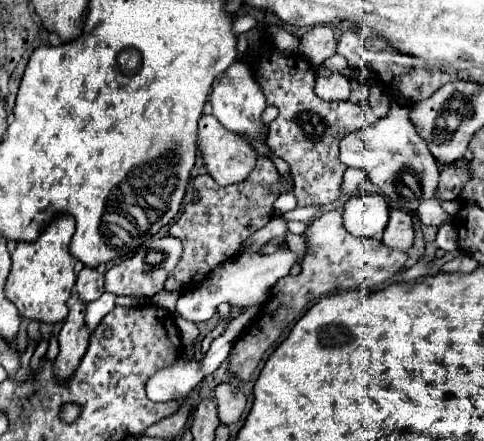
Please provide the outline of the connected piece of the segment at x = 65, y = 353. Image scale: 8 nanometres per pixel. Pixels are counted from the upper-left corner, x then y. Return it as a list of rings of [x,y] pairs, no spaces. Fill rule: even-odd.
[[[72,294],[68,300],[68,308],[70,308],[70,312],[68,312],[62,332],[58,336],[60,354],[54,362],[54,376],[60,384],[70,380],[70,376],[76,372],[76,366],[80,364],[80,360],[88,348],[88,338],[90,338],[90,332],[84,324],[86,304],[80,304],[80,300],[76,300],[76,294]]]

